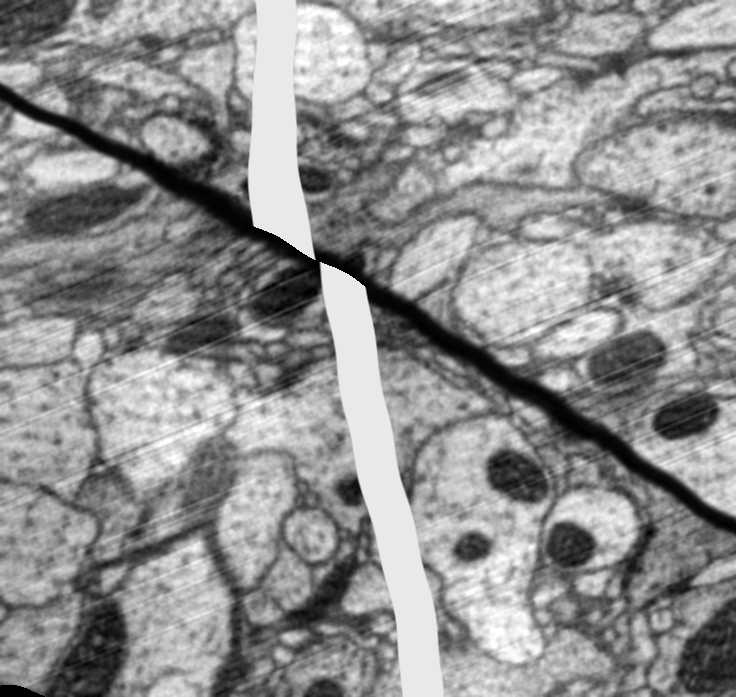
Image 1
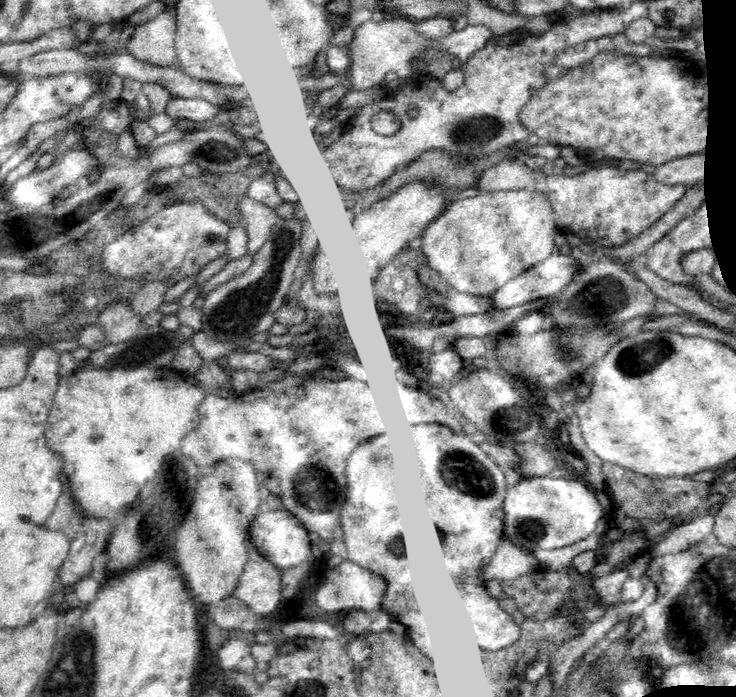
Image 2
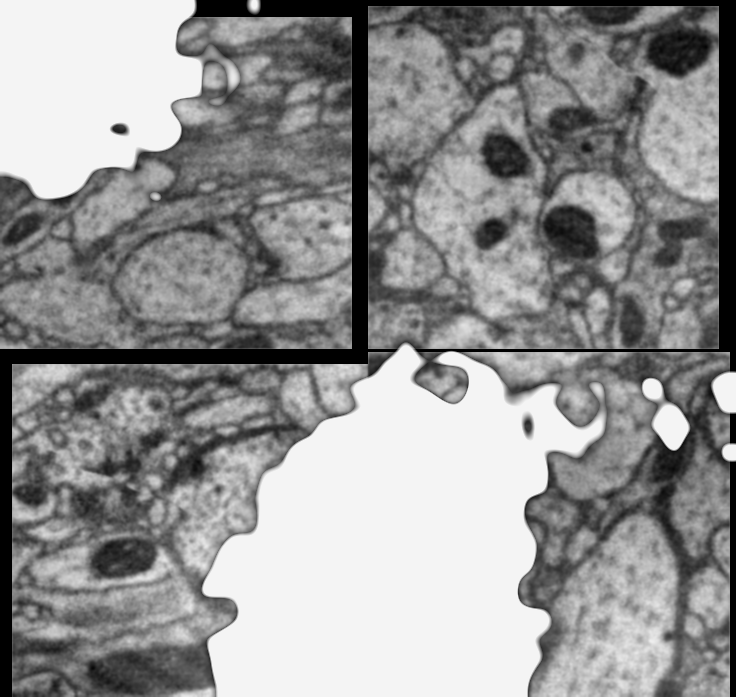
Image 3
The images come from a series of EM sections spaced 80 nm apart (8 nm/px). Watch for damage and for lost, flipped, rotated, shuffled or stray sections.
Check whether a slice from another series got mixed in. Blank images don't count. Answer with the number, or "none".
none

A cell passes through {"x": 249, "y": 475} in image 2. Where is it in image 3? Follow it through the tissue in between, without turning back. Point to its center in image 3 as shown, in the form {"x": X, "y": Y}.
{"x": 706, "y": 497}

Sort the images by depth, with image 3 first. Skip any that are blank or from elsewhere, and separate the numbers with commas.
3, 1, 2

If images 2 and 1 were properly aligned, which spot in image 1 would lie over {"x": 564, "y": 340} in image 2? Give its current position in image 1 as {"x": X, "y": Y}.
{"x": 602, "y": 399}

